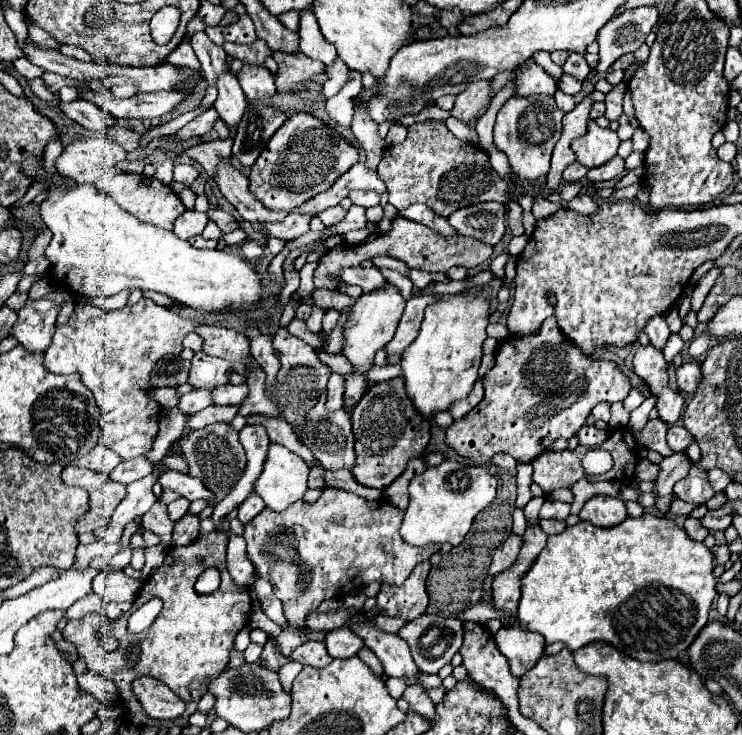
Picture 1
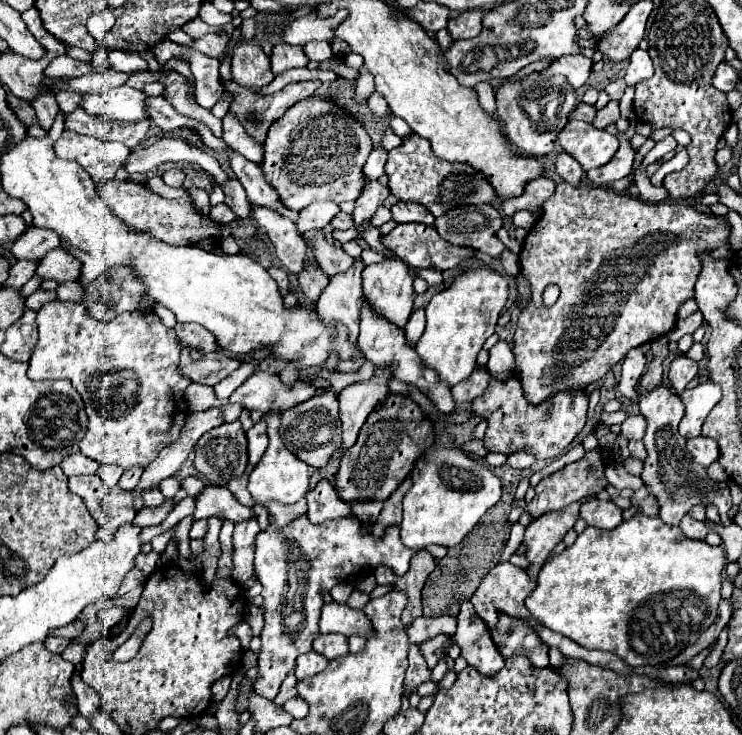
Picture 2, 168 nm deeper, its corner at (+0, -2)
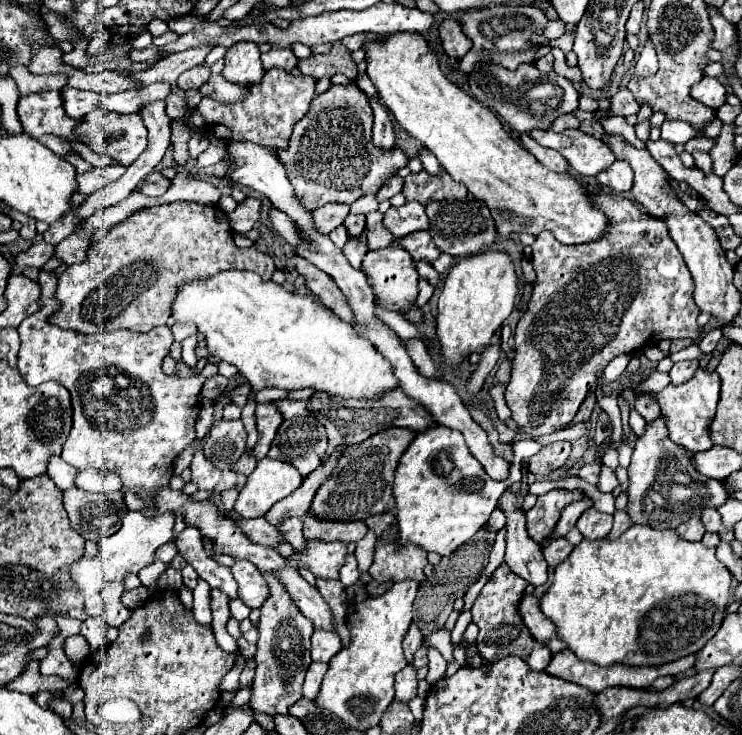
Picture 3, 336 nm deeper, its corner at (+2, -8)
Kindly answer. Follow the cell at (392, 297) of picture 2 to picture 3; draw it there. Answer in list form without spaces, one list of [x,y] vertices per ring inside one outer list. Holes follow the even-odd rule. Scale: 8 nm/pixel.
[[[392,240],[386,248],[372,250],[364,256],[362,272],[368,276],[368,284],[372,284],[376,292],[376,302],[386,310],[406,310],[414,304],[418,296],[418,272],[412,268],[412,256],[398,244],[398,240]]]

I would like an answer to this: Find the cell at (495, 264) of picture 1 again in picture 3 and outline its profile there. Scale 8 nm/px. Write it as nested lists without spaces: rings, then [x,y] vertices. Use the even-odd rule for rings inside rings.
[[[440,254],[438,256],[438,260],[434,260],[432,262],[432,266],[434,266],[434,270],[438,270],[438,274],[446,274],[450,268],[452,268],[452,264],[456,262],[456,258],[454,256],[448,256],[448,254]]]

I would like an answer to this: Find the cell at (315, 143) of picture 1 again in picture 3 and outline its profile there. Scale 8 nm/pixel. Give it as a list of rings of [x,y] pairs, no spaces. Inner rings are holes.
[[[356,84],[330,86],[328,92],[312,100],[310,112],[294,126],[290,148],[278,154],[304,208],[312,212],[332,200],[352,204],[360,196],[378,192],[388,176],[408,166],[408,156],[400,148],[380,150],[374,146],[372,120],[368,96]]]

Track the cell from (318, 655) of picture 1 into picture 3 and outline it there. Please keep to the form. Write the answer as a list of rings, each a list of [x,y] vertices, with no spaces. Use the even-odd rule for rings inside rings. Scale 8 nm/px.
[[[312,662],[308,672],[306,672],[306,680],[304,680],[304,688],[302,688],[302,694],[306,700],[314,700],[320,692],[320,684],[322,684],[322,678],[328,670],[328,664],[320,664],[320,662]]]

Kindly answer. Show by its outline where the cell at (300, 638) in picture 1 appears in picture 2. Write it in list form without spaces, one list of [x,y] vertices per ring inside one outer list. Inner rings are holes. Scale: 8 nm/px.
[[[306,514],[294,518],[284,528],[268,524],[268,528],[256,536],[254,546],[254,570],[264,586],[264,630],[258,654],[260,678],[254,690],[264,698],[274,698],[278,694],[282,680],[296,666],[298,654],[310,652],[314,638],[320,636],[318,618],[324,606],[322,592],[330,592],[352,576],[364,570],[376,570],[378,566],[388,566],[402,576],[410,566],[410,558],[418,552],[402,546],[398,526],[388,526],[384,536],[376,538],[372,534],[362,534],[362,524],[356,516],[312,524]]]

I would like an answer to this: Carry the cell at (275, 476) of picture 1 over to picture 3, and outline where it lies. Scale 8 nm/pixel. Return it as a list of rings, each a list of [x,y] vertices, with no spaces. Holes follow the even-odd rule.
[[[264,458],[246,478],[244,488],[234,504],[240,518],[262,518],[278,500],[290,496],[302,484],[302,476],[292,464]]]

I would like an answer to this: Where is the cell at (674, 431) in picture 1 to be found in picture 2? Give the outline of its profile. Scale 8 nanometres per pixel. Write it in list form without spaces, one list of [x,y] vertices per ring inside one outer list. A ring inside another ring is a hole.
[[[704,436],[688,438],[686,448],[692,454],[694,462],[698,462],[700,466],[708,466],[708,464],[718,460],[718,446],[712,438],[704,438]]]

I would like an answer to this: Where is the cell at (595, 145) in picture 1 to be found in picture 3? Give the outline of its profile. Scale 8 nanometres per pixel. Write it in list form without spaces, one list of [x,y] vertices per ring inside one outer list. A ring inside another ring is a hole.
[[[530,130],[528,136],[534,138],[540,146],[560,152],[582,176],[596,176],[616,160],[614,152],[602,140],[596,140],[580,130],[564,130],[560,134]]]

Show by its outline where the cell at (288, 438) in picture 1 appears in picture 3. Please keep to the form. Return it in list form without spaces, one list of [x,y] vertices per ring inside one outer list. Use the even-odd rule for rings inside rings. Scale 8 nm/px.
[[[368,530],[368,534],[356,544],[356,560],[358,560],[358,568],[360,572],[366,572],[372,564],[372,548],[374,548],[374,542],[376,542],[376,536],[372,530]]]

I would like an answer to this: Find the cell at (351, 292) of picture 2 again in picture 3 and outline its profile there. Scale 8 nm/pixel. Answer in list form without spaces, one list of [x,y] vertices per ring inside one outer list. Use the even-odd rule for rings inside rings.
[[[350,238],[346,242],[346,246],[342,248],[344,256],[348,258],[348,262],[354,266],[354,268],[360,268],[362,266],[362,258],[364,254],[368,252],[368,242],[360,242],[358,238]]]

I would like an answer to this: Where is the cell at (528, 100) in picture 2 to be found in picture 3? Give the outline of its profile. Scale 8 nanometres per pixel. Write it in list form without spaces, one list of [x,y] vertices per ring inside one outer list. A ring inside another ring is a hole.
[[[486,62],[486,64],[478,64],[466,76],[468,76],[468,86],[472,96],[480,104],[490,108],[494,114],[498,114],[512,130],[520,134],[532,128],[546,130],[552,124],[552,120],[578,108],[580,92],[574,88],[574,84],[568,78],[556,74],[554,70],[540,72],[536,64],[520,64],[512,72],[498,64]]]

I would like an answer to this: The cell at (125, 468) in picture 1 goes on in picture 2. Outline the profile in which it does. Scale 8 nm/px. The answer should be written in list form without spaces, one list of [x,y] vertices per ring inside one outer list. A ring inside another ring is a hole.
[[[102,466],[100,472],[98,472],[98,476],[102,478],[102,482],[104,482],[106,486],[114,486],[114,484],[118,484],[122,472],[124,472],[124,470],[122,470],[120,466]]]

